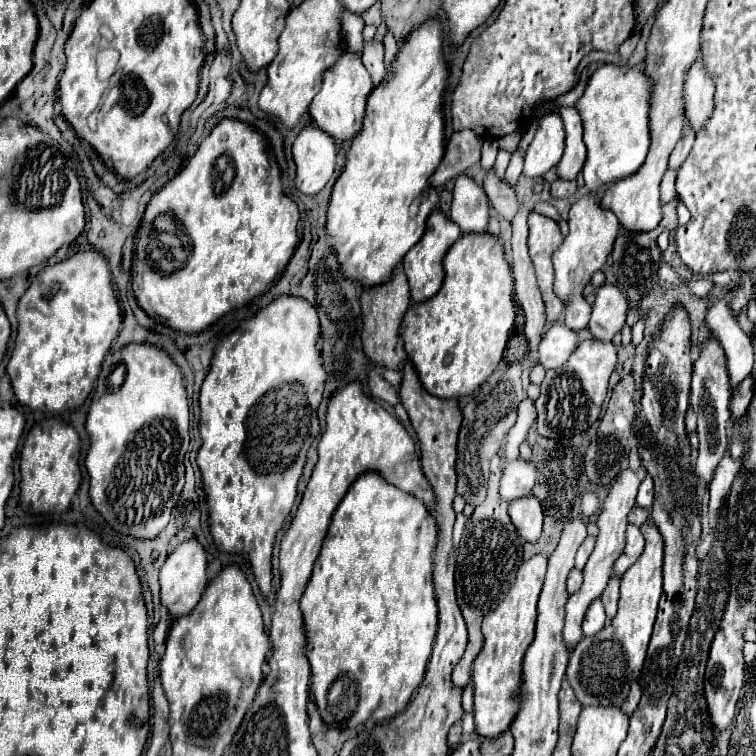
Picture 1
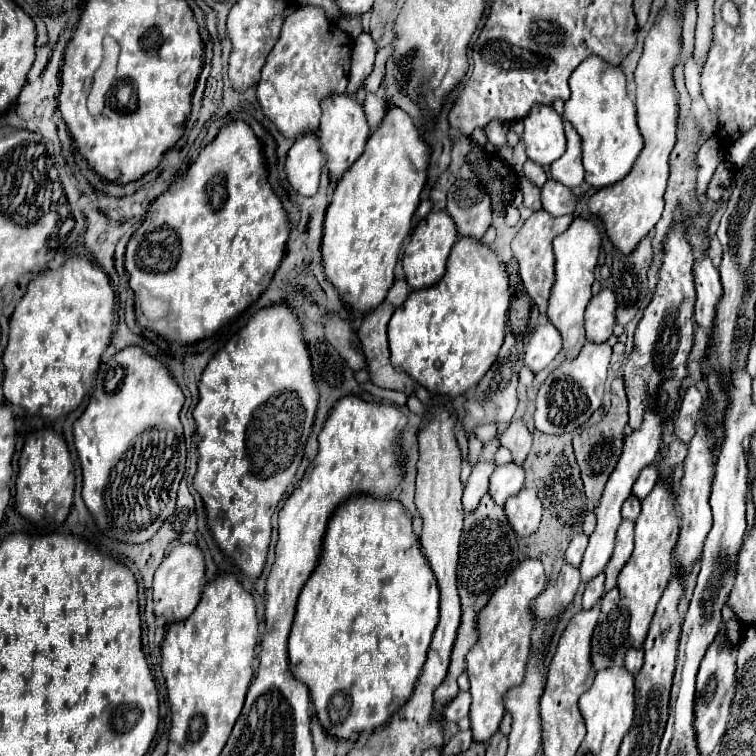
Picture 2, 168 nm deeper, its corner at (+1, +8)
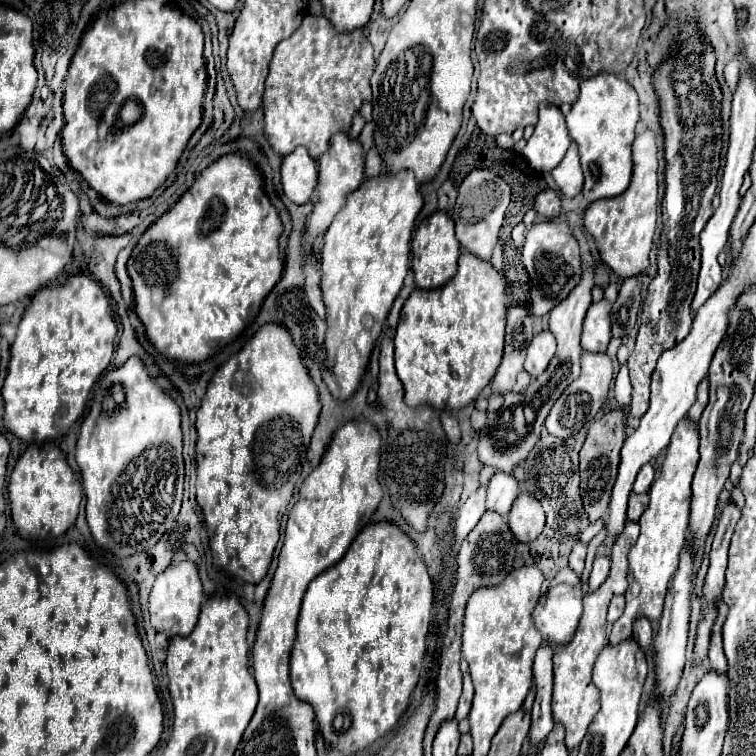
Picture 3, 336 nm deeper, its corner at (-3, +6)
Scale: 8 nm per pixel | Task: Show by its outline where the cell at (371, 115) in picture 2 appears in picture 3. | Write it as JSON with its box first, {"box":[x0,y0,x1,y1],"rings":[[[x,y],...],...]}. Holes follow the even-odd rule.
{"box":[365,145,381,175],"rings":[[[371,145],[371,149],[365,155],[365,175],[379,175],[381,171],[381,157],[375,145]]]}

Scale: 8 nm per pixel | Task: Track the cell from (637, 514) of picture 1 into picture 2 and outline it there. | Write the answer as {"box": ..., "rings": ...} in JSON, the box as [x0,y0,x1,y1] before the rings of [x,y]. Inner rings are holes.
{"box":[623,495,641,521],"rings":[[[631,495],[631,497],[623,503],[623,519],[635,521],[635,519],[639,517],[639,513],[641,513],[641,501],[639,501],[635,495]]]}

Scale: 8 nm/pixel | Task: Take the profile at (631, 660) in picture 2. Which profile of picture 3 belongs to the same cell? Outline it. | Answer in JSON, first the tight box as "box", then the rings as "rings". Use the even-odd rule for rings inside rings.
{"box":[633,619,653,651],"rings":[[[637,619],[635,621],[635,625],[633,625],[633,639],[639,643],[639,647],[643,649],[643,651],[647,651],[649,647],[651,647],[651,643],[653,643],[653,635],[651,635],[651,623],[647,621],[647,619]]]}

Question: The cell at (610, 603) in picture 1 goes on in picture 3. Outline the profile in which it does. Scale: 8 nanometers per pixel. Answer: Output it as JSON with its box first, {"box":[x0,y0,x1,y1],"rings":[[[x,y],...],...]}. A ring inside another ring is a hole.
{"box":[607,595,625,623],"rings":[[[619,595],[619,597],[613,597],[613,599],[611,599],[611,603],[609,603],[607,621],[609,621],[609,623],[615,623],[615,621],[621,617],[621,613],[623,613],[623,607],[625,607],[625,597],[623,597],[623,595]]]}

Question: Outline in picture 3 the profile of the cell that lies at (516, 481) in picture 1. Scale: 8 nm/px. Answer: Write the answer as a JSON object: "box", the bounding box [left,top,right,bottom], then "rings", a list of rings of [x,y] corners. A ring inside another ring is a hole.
{"box":[487,473,519,515],"rings":[[[495,473],[487,485],[487,509],[507,515],[519,495],[519,481],[511,473]]]}

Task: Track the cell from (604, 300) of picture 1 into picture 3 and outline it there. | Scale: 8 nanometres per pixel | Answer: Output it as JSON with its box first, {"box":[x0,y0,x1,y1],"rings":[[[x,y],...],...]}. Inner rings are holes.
{"box":[581,299,611,351],"rings":[[[601,299],[593,303],[585,315],[581,347],[585,351],[605,351],[611,339],[611,303]]]}

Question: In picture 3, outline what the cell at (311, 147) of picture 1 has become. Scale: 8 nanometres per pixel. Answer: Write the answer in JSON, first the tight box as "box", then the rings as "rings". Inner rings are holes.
{"box":[281,147,317,203],"rings":[[[297,147],[283,159],[281,165],[281,183],[285,195],[293,203],[307,203],[317,187],[317,161],[307,153],[307,149]]]}

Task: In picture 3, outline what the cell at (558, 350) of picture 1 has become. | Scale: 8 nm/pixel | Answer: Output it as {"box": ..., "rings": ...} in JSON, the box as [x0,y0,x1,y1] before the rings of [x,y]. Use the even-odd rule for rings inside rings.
{"box":[525,331,557,377],"rings":[[[541,331],[533,337],[531,345],[527,347],[527,359],[525,359],[525,371],[531,375],[531,377],[537,377],[541,375],[549,361],[553,359],[555,355],[555,347],[557,347],[557,341],[555,341],[555,335],[551,331]]]}

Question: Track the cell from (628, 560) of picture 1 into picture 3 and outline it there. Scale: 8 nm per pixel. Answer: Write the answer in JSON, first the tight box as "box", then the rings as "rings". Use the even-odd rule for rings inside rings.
{"box":[551,521,639,751],"rings":[[[627,521],[625,531],[619,535],[619,541],[613,543],[613,553],[611,553],[611,573],[603,587],[599,587],[595,593],[587,593],[583,597],[583,615],[579,619],[579,627],[571,639],[571,645],[567,649],[559,649],[555,653],[555,685],[553,685],[553,701],[551,701],[551,711],[553,711],[553,721],[561,723],[565,727],[565,747],[567,751],[575,751],[581,743],[581,739],[587,733],[587,727],[591,725],[595,713],[599,711],[599,693],[591,681],[591,671],[593,665],[599,657],[599,653],[607,645],[607,635],[605,635],[605,615],[607,615],[607,605],[615,595],[623,595],[627,591],[627,553],[635,545],[639,537],[639,525],[633,521]]]}

